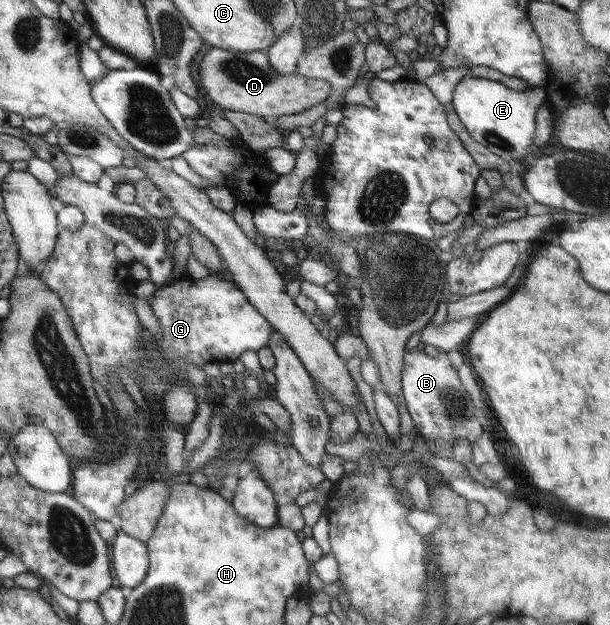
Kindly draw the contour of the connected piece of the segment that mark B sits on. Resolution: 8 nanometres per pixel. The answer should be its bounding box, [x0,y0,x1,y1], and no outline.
[401,349,482,445]

